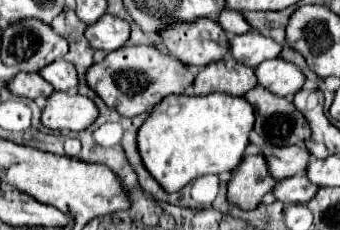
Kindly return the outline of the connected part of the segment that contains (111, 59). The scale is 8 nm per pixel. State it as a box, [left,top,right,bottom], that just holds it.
[85,46,193,116]

